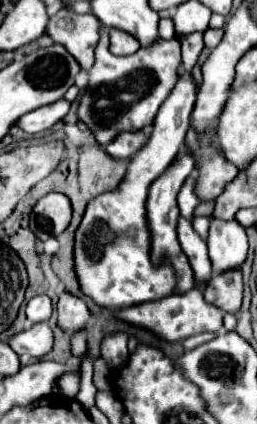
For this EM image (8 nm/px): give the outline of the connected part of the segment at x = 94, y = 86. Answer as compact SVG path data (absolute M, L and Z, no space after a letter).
M101 26L101 38L99 38L99 44L95 50L95 64L89 68L89 86L87 86L85 94L81 96L79 110L77 110L79 122L83 122L95 134L95 140L101 146L107 146L109 142L113 142L121 132L139 132L139 130L151 126L159 106L163 104L163 100L171 94L173 86L177 84L179 66L181 66L181 48L175 38L173 40L159 38L159 42L155 42L149 48L139 48L133 56L117 58L109 52L109 30Z

